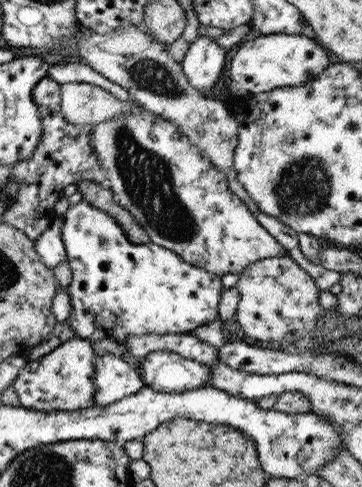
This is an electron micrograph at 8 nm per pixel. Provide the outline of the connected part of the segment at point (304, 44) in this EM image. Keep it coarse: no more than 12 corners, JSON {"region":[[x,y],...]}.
{"region":[[259,35],[236,46],[229,92],[299,86],[328,65],[299,35]]}

